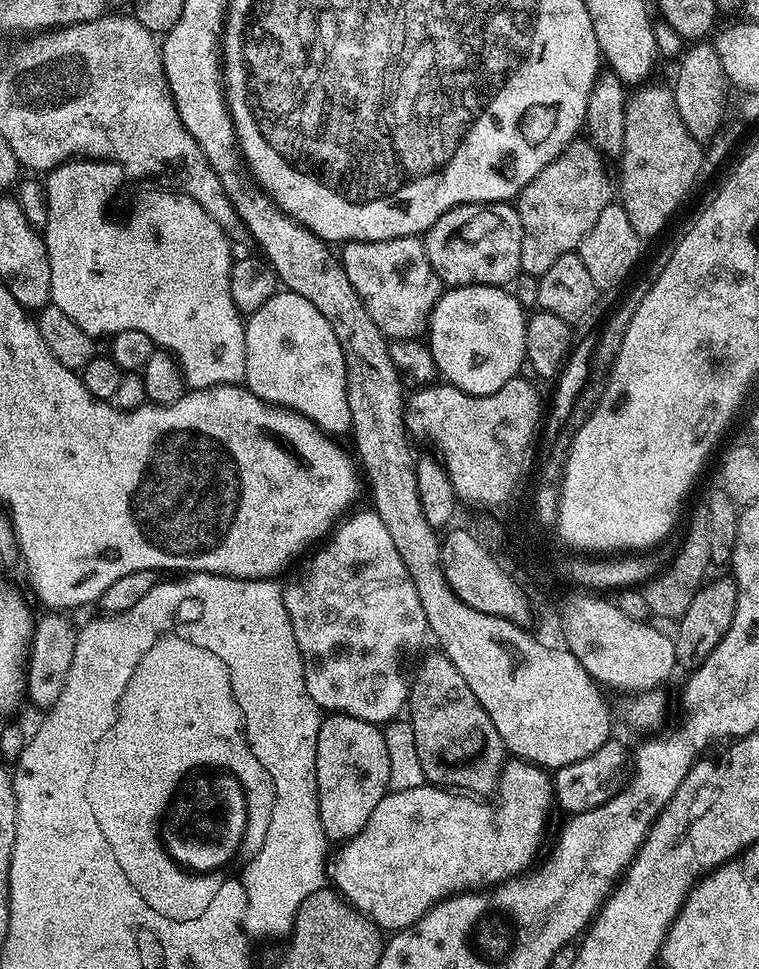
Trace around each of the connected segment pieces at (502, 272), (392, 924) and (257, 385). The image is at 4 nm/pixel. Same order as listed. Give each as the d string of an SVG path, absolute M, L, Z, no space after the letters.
M511 203L459 204L423 233L424 249L441 285L468 287L471 284L508 286L520 273L522 222Z
M512 758L505 763L504 773L500 776L499 796L500 801L497 802L496 809L492 809L488 802L471 794L461 794L455 790L433 786L427 782L410 790L390 791L388 800L384 800L379 807L374 806L374 814L370 814L370 822L366 822L364 829L353 840L343 841L339 845L340 853L337 854L336 861L334 861L334 856L330 864L330 880L335 891L339 892L349 904L355 906L362 915L370 917L374 923L380 925L381 929L399 930L409 928L414 922L422 919L435 904L439 904L441 900L447 900L453 894L476 890L481 885L495 886L507 877L521 875L537 859L536 851L539 850L540 843L544 840L544 823L548 820L548 811L553 811L554 808L554 780L545 769L537 768L536 765L529 764L526 760Z
M277 290L263 306L258 306L247 317L244 326L244 379L243 383L260 400L296 412L311 420L320 431L339 438L352 426L348 405L348 383L346 382L346 362L338 334L330 330L330 322L322 318L320 311L302 294L287 290Z

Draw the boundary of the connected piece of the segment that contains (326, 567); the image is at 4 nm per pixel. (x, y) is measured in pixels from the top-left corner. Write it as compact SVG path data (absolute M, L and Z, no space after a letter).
M375 510L367 511L356 512L353 516L345 515L340 521L345 520L340 525L337 523L331 529L327 539L319 545L321 548L313 556L305 555L303 557L305 560L299 561L299 564L301 563L300 569L288 581L283 581L282 591L286 614L290 614L290 626L294 626L294 638L298 642L298 650L304 659L306 690L313 702L325 713L345 712L354 718L362 718L371 724L384 726L397 719L405 711L408 702L410 676L409 673L404 673L404 655L414 651L423 642L424 636L429 635L429 630L426 614L422 610L422 602L418 602L418 590L414 590L414 582L410 582L410 574L402 562L402 554L398 554L398 550L394 547L394 541L390 539L390 530L386 530L386 526L382 526L382 518L378 518Z

